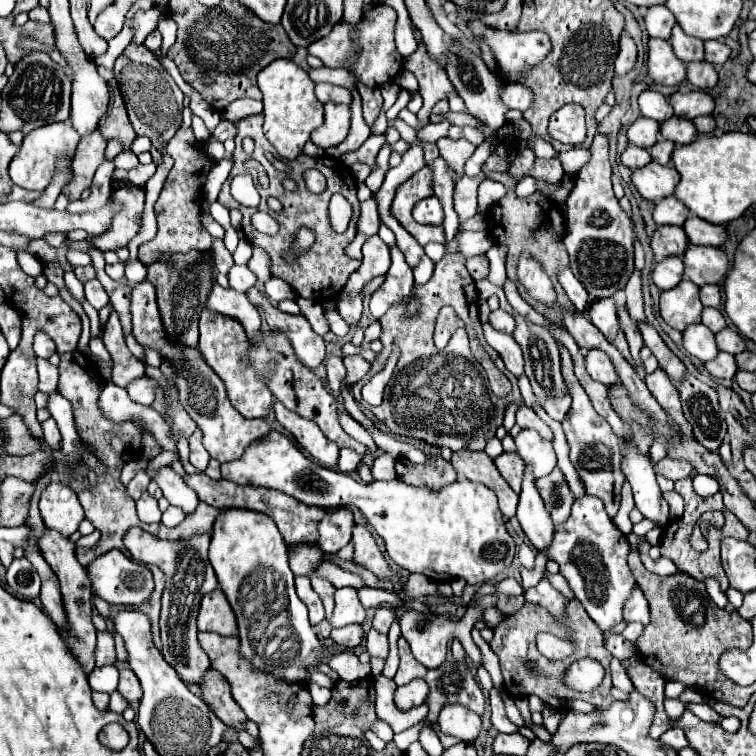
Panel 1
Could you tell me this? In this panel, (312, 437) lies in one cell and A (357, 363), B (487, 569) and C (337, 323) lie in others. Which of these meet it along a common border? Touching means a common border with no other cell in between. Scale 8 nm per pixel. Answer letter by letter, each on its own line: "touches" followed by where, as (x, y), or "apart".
A: apart
B: touches (324, 465)
C: apart

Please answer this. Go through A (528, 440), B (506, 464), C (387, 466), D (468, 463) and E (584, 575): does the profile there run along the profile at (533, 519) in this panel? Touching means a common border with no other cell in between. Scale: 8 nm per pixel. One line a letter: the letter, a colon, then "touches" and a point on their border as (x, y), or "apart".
A: touches (530, 471)
B: touches (521, 481)
C: apart
D: touches (517, 505)
E: touches (552, 539)

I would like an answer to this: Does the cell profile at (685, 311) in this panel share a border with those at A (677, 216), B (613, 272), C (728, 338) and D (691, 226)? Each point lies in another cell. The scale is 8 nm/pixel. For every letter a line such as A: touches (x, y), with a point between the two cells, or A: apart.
A: apart
B: apart
C: apart
D: apart

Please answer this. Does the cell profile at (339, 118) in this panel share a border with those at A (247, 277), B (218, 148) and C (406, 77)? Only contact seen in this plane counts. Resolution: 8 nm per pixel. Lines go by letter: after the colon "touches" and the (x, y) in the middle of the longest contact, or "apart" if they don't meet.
A: apart
B: apart
C: apart

